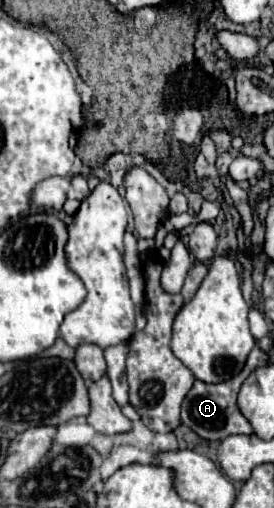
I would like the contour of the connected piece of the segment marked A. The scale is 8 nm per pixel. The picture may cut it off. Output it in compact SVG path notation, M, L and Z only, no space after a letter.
M243 370L237 378L219 382L219 384L205 384L201 380L195 380L191 390L187 392L183 404L181 404L181 422L189 426L193 432L197 432L205 440L223 440L229 434L253 434L251 424L245 420L245 416L239 412L235 404L235 396L243 380L247 378L249 370Z

